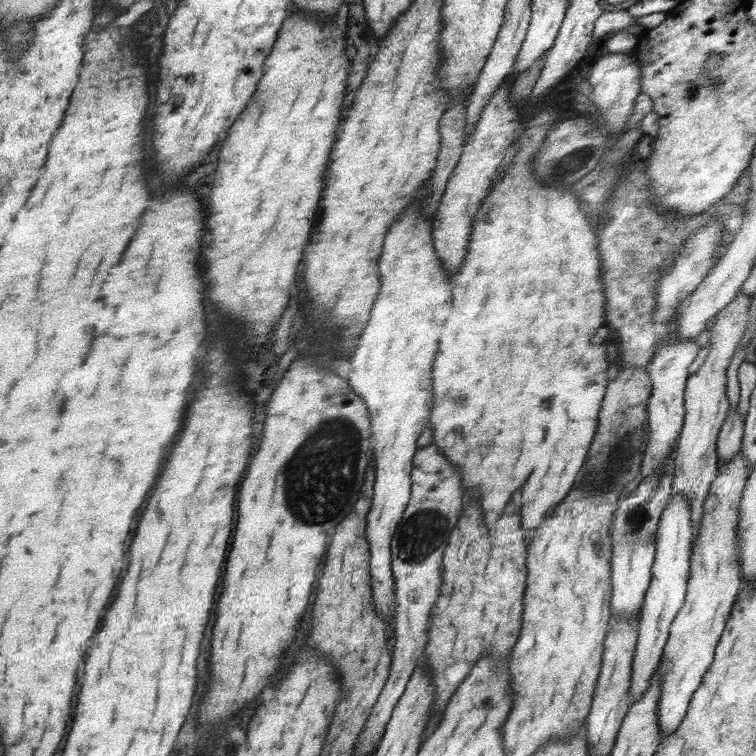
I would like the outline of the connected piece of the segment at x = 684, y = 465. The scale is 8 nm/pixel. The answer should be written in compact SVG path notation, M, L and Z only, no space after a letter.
M740 291L732 302L729 302L710 322L709 348L702 366L691 374L686 384L686 418L683 420L675 449L675 472L672 472L674 487L672 495L684 493L691 504L694 537L699 533L700 523L704 516L704 501L711 484L719 475L718 438L720 429L729 415L730 401L726 394L727 370L743 340L749 326L752 297Z

